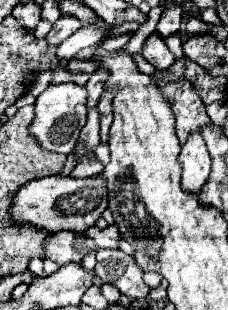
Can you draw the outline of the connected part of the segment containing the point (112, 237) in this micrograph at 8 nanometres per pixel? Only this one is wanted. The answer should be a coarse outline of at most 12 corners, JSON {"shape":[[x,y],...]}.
{"shape":[[91,226],[83,232],[99,248],[117,248],[121,238],[117,226],[99,230]]}

